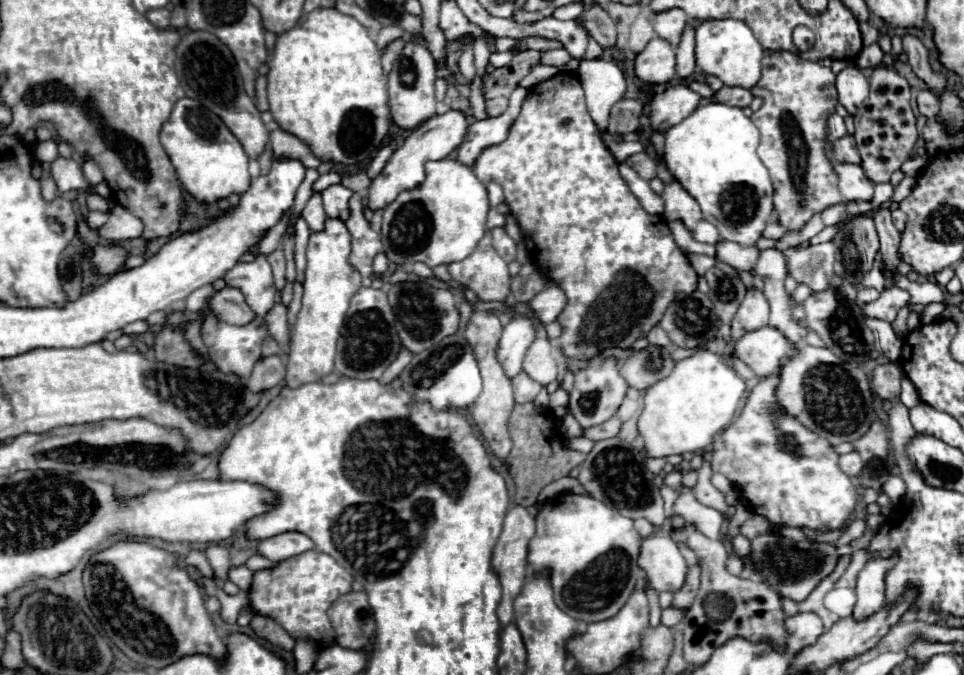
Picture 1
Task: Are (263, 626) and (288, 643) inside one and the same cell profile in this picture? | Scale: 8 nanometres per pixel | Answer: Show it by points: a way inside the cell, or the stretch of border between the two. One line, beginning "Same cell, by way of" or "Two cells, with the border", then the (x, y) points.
Same cell, by way of (276, 633)

